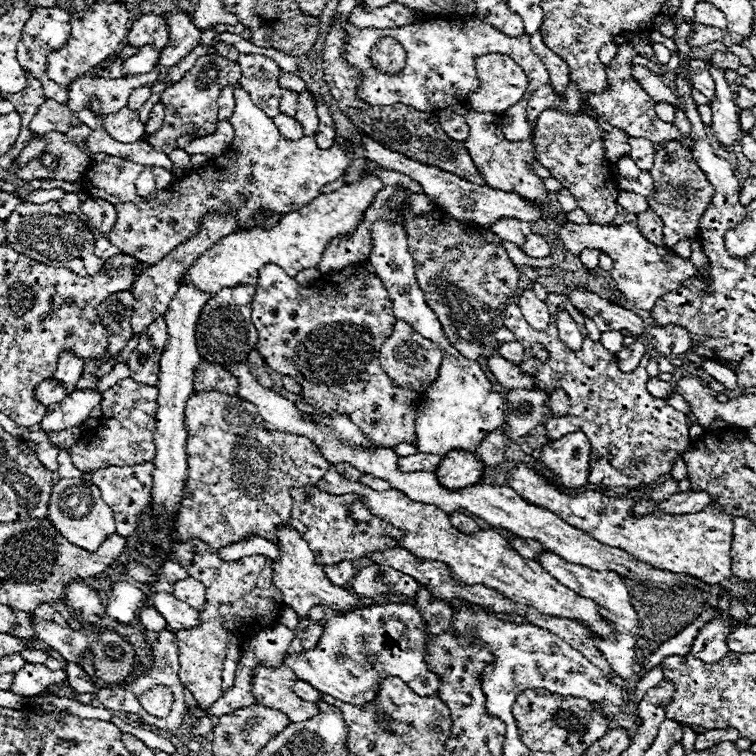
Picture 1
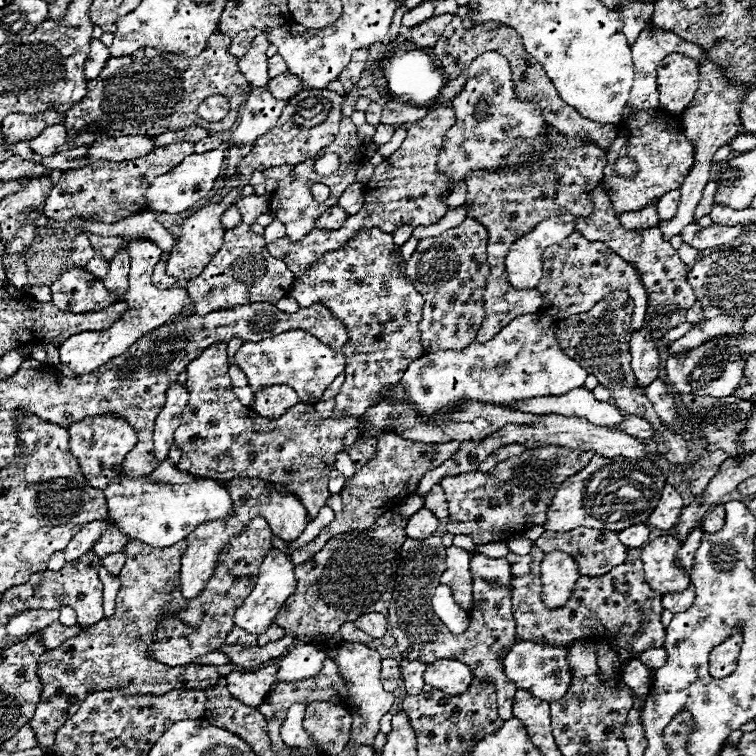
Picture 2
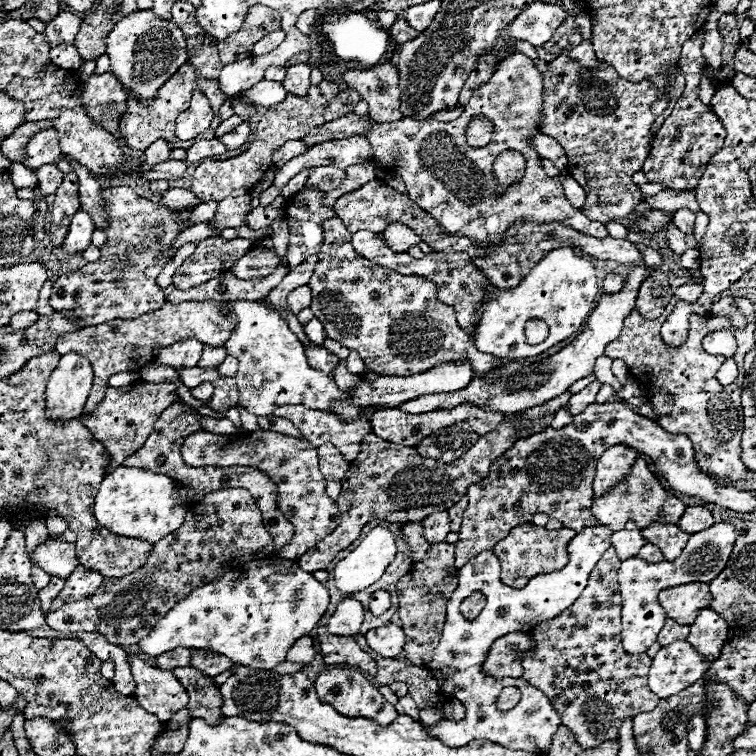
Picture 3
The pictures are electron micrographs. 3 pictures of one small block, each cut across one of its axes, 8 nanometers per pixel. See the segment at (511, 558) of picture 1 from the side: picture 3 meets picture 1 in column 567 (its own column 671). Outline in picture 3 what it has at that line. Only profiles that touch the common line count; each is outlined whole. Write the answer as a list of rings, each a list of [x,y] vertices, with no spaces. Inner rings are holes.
[[[704,582],[680,584],[662,590],[658,600],[668,618],[674,618],[678,624],[692,624],[698,616],[698,610],[710,606],[710,588]]]

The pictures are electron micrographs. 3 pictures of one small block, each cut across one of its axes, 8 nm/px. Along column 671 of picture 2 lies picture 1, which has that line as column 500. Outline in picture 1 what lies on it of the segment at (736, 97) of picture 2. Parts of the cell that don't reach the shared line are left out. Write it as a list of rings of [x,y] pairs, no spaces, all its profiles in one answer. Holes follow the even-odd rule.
[[[502,218],[496,224],[490,226],[490,230],[500,236],[502,240],[508,240],[512,244],[516,244],[518,248],[522,246],[522,240],[526,240],[526,236],[532,232],[528,222],[522,220],[512,220],[512,218]]]

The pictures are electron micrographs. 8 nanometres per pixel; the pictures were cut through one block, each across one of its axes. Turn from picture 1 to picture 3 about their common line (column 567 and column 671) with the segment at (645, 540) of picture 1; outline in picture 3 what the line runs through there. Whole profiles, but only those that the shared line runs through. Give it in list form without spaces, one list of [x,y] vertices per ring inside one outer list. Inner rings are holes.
[[[638,458],[632,468],[630,468],[630,474],[624,476],[622,482],[618,482],[618,486],[612,486],[606,494],[602,496],[594,496],[592,498],[592,514],[594,518],[604,524],[604,526],[610,526],[612,530],[620,530],[624,528],[624,524],[628,520],[634,520],[638,524],[638,528],[646,528],[648,524],[652,524],[654,520],[664,520],[664,522],[672,522],[676,524],[682,516],[682,512],[686,510],[686,504],[672,496],[670,492],[666,492],[660,484],[660,480],[654,476],[654,472],[650,472],[646,460]]]

